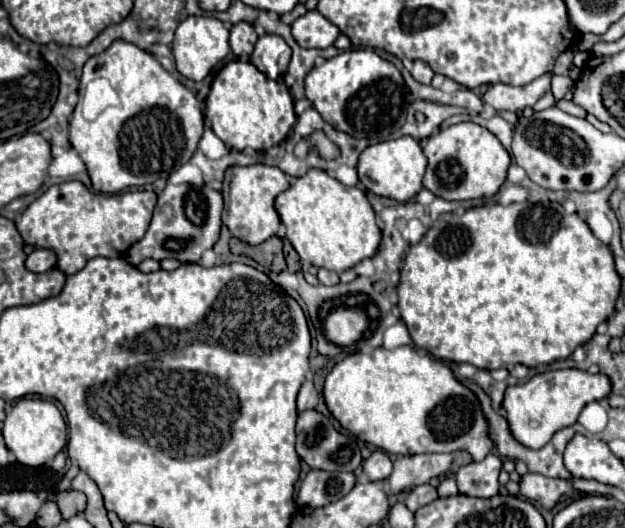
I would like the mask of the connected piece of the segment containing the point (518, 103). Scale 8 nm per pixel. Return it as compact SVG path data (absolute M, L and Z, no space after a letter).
M541 75L533 83L523 85L523 87L497 83L497 85L489 87L483 101L489 103L497 111L519 113L525 107L533 107L549 91L551 91L551 75Z

